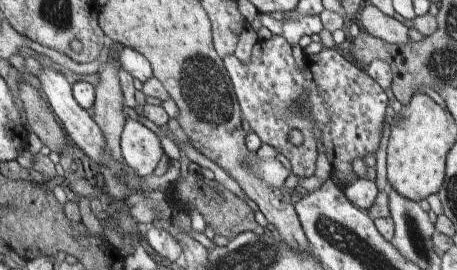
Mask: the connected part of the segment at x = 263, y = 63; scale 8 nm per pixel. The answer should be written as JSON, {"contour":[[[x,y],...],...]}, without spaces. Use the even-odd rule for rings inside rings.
{"contour":[[[265,33],[253,46],[247,64],[234,55],[223,56],[223,63],[228,74],[231,74],[235,95],[240,99],[240,108],[252,132],[258,135],[262,143],[274,146],[280,154],[286,156],[291,164],[291,172],[299,177],[314,175],[318,141],[324,142],[333,166],[332,171],[338,172],[344,186],[356,180],[352,160],[376,154],[388,96],[379,82],[348,62],[342,54],[336,52],[336,48],[308,56],[308,65],[302,72],[292,57],[291,43],[280,35]],[[302,95],[309,96],[314,125],[299,110]],[[294,128],[304,136],[302,146],[294,146],[288,139],[288,133]]]}

